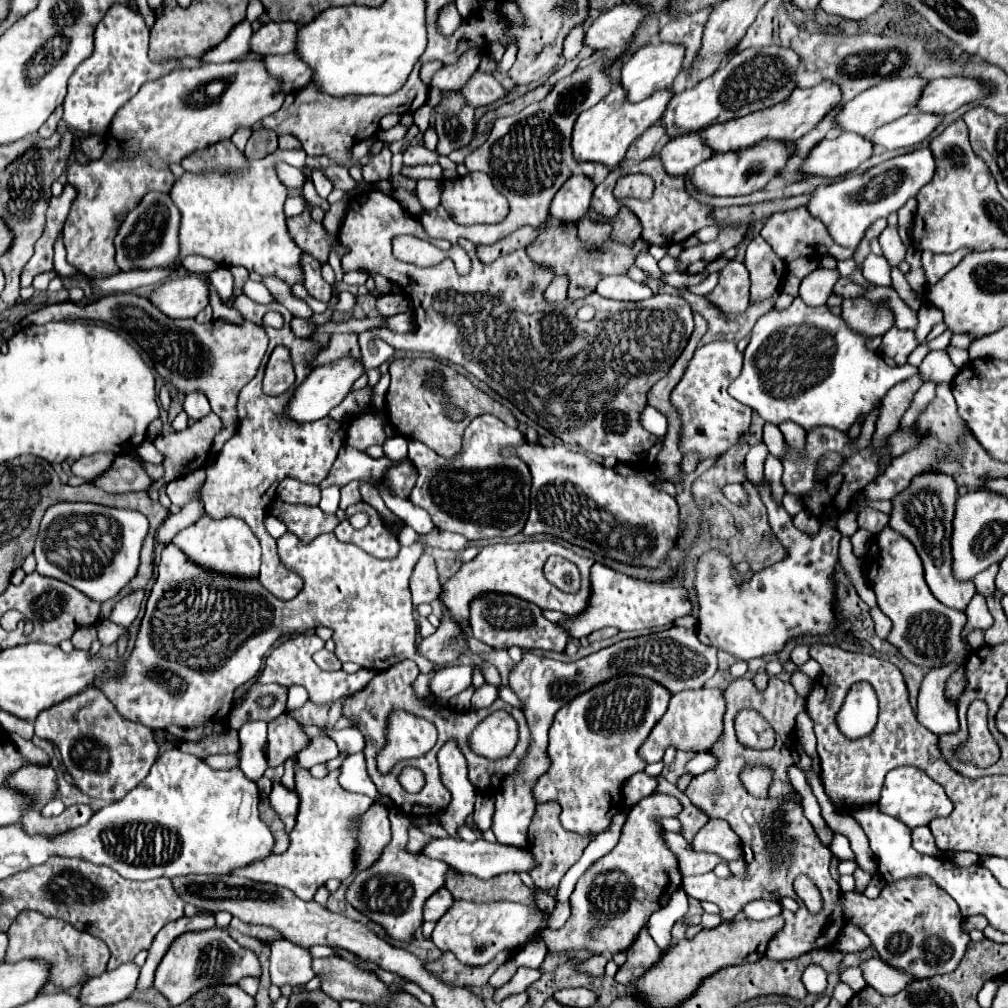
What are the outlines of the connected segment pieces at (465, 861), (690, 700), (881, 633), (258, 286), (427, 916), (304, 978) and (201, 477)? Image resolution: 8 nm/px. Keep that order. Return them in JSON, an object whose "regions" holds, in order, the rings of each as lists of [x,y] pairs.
{"regions":[[[[454,837],[432,839],[420,853],[430,859],[450,863],[456,871],[476,875],[480,879],[492,879],[492,877],[496,877],[500,873],[508,873],[508,871],[522,873],[522,871],[532,869],[532,853],[528,853],[528,849],[516,849],[516,847],[508,847],[508,845],[504,847],[500,843],[488,843],[484,839],[478,839],[474,843],[466,843],[466,841],[454,839]]],[[[698,689],[698,691],[680,691],[672,695],[668,711],[662,715],[662,719],[656,723],[652,733],[648,735],[648,741],[640,747],[640,757],[644,761],[654,763],[662,761],[664,751],[668,747],[676,747],[678,751],[690,751],[690,753],[710,753],[714,743],[720,739],[724,731],[724,717],[726,701],[722,689]]],[[[872,607],[870,609],[870,615],[872,615],[872,621],[874,621],[874,629],[876,629],[876,635],[880,639],[884,639],[888,635],[888,629],[892,629],[892,623],[888,621],[888,617],[884,617],[884,613],[880,613],[878,607]]],[[[246,281],[246,285],[244,285],[244,289],[242,289],[242,293],[246,293],[250,299],[254,299],[256,303],[262,303],[262,305],[270,305],[272,303],[272,295],[270,295],[270,291],[262,285],[262,283],[258,283],[258,281]]],[[[448,889],[436,891],[424,905],[424,921],[438,921],[452,907],[454,899]]],[[[280,939],[272,941],[270,949],[270,977],[274,985],[300,985],[308,983],[314,977],[312,955],[308,947],[296,945],[288,939]]],[[[200,468],[172,481],[166,488],[166,494],[172,504],[182,506],[196,499],[196,491],[201,487],[206,478],[205,468]]]]}

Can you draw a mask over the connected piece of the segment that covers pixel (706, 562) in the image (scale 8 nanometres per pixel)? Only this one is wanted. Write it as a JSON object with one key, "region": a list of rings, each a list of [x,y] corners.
{"region":[[[768,481],[756,487],[768,507],[770,527],[778,541],[788,549],[788,557],[764,571],[752,575],[746,583],[736,585],[732,575],[732,561],[712,549],[700,557],[696,571],[696,593],[700,603],[698,637],[702,643],[726,649],[742,661],[778,653],[788,639],[800,635],[830,633],[836,623],[834,603],[834,565],[838,563],[840,531],[822,525],[816,535],[806,535],[794,527],[792,517],[784,509],[776,509],[768,501]]]}

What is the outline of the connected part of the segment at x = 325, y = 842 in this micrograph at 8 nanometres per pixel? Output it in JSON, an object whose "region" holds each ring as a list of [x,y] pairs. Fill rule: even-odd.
{"region":[[[296,769],[296,791],[300,795],[300,809],[296,827],[290,833],[290,847],[282,855],[266,857],[248,869],[236,869],[234,875],[248,877],[252,881],[274,883],[296,893],[302,901],[312,901],[316,889],[328,879],[346,879],[356,865],[358,847],[358,817],[374,803],[368,795],[350,793],[340,787],[340,769],[334,769],[324,779],[314,779],[308,771]]]}

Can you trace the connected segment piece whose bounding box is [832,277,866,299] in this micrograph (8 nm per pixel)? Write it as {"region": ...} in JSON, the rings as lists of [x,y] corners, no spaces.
{"region":[[[840,277],[840,279],[838,279],[838,283],[834,285],[832,293],[836,293],[836,295],[840,295],[840,297],[844,297],[844,299],[846,299],[846,297],[858,297],[858,295],[866,293],[866,289],[864,289],[864,287],[854,285],[850,279]]]}

